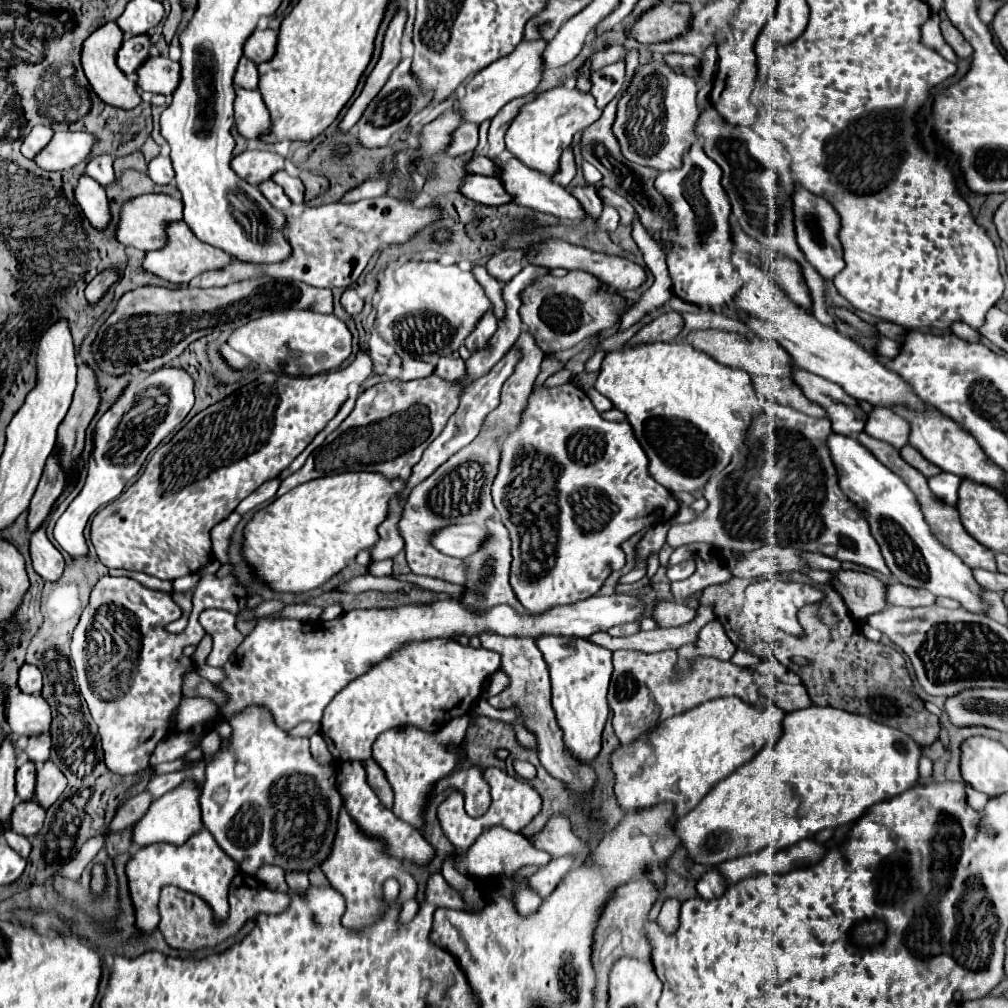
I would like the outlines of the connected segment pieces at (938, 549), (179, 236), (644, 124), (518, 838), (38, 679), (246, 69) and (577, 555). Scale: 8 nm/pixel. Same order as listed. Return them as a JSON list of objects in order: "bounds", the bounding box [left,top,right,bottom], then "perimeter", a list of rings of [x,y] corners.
[{"bounds":[828,433,986,613],"perimeter":[[[832,433],[828,439],[828,447],[838,471],[840,487],[866,513],[874,539],[878,541],[892,575],[904,585],[928,589],[934,595],[952,597],[964,609],[972,613],[984,613],[986,607],[980,599],[982,587],[976,583],[972,569],[964,565],[962,559],[952,553],[944,543],[940,543],[940,539],[934,537],[930,525],[924,519],[920,503],[916,495],[908,489],[908,485],[896,473],[876,461],[876,457],[870,455],[866,447],[862,447],[854,437]]]},{"bounds":[142,221,230,283],"perimeter":[[[172,221],[166,225],[166,245],[158,251],[148,251],[142,261],[142,269],[158,275],[160,279],[170,281],[170,283],[188,283],[198,273],[202,273],[206,269],[218,269],[218,267],[222,269],[228,263],[230,263],[228,253],[200,241],[184,221]]]},{"bounds":[612,57,698,171],"perimeter":[[[650,57],[640,65],[618,99],[616,121],[612,125],[622,155],[632,163],[658,171],[678,169],[678,165],[682,165],[682,153],[694,143],[694,123],[698,119],[696,93],[696,81],[688,75],[676,73],[662,59],[658,61]]]},{"bounds":[454,827,550,879],"perimeter":[[[490,827],[476,839],[476,843],[468,849],[464,857],[456,857],[454,861],[456,861],[458,871],[462,871],[462,875],[466,877],[480,877],[480,879],[494,877],[494,875],[510,877],[524,865],[538,865],[538,867],[546,865],[550,861],[550,853],[534,849],[528,843],[528,839],[520,833],[512,833],[504,827]]]},{"bounds":[18,663,42,693],"perimeter":[[[24,663],[18,671],[18,687],[24,693],[40,693],[42,691],[42,673],[38,671],[38,667]]]},{"bounds":[234,57,258,89],"perimeter":[[[248,57],[240,59],[236,75],[234,75],[234,85],[242,87],[242,89],[256,89],[258,87],[258,71],[256,71],[256,65]]]},{"bounds":[492,383,678,615],"perimeter":[[[564,383],[560,387],[534,387],[530,397],[528,397],[528,405],[522,411],[522,421],[520,425],[508,433],[508,437],[502,443],[502,451],[500,451],[500,465],[498,465],[498,475],[492,483],[492,497],[494,497],[494,505],[500,513],[502,523],[508,527],[510,537],[512,537],[512,571],[510,571],[510,585],[512,591],[516,595],[516,599],[526,607],[528,615],[540,615],[552,607],[558,605],[570,605],[582,599],[588,599],[592,595],[598,593],[598,589],[602,587],[602,583],[606,581],[606,577],[612,571],[620,571],[626,563],[624,551],[620,549],[620,543],[624,539],[628,539],[630,535],[642,531],[644,527],[650,527],[652,523],[656,523],[658,519],[672,519],[674,513],[678,511],[678,503],[674,499],[674,495],[662,487],[648,471],[648,457],[644,453],[644,449],[640,447],[638,439],[634,437],[632,425],[628,421],[620,421],[620,423],[610,423],[606,419],[600,417],[600,413],[594,409],[592,401],[586,397],[586,393],[574,383]]]}]

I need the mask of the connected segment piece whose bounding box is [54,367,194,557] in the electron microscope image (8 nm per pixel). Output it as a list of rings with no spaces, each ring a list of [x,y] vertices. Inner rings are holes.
[[[162,367],[150,373],[140,385],[128,387],[122,397],[98,419],[94,427],[94,449],[88,459],[88,475],[82,491],[54,525],[54,539],[72,557],[88,553],[84,527],[90,515],[116,499],[128,481],[132,481],[144,465],[148,453],[168,437],[194,405],[194,379],[184,369]]]

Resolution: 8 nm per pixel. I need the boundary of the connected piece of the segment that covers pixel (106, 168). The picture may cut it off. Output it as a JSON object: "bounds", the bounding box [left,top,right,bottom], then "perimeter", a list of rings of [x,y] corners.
{"bounds":[86,155,114,187],"perimeter":[[[98,155],[88,161],[86,165],[86,175],[94,177],[102,187],[114,181],[114,169],[112,169],[112,157],[110,155]]]}

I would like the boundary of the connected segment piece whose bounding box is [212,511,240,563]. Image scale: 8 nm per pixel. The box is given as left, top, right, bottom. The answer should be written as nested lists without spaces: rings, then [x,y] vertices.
[[[234,511],[212,529],[212,553],[220,563],[228,563],[226,551],[230,545],[230,535],[232,535],[234,527],[238,525],[238,521],[240,521],[240,515]]]

